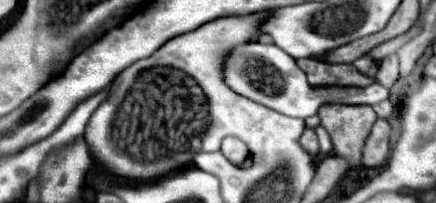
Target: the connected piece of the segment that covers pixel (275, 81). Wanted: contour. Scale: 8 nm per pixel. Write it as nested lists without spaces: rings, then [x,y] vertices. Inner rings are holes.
[[[249,42],[243,46],[237,46],[235,52],[227,58],[225,68],[225,82],[231,90],[237,94],[251,98],[253,102],[259,102],[267,108],[273,108],[285,116],[293,118],[309,118],[317,114],[321,104],[377,104],[389,98],[389,88],[383,88],[379,82],[373,82],[367,88],[341,88],[341,86],[327,86],[327,88],[313,88],[307,84],[305,72],[295,64],[295,60],[277,48],[275,44],[259,44]]]

